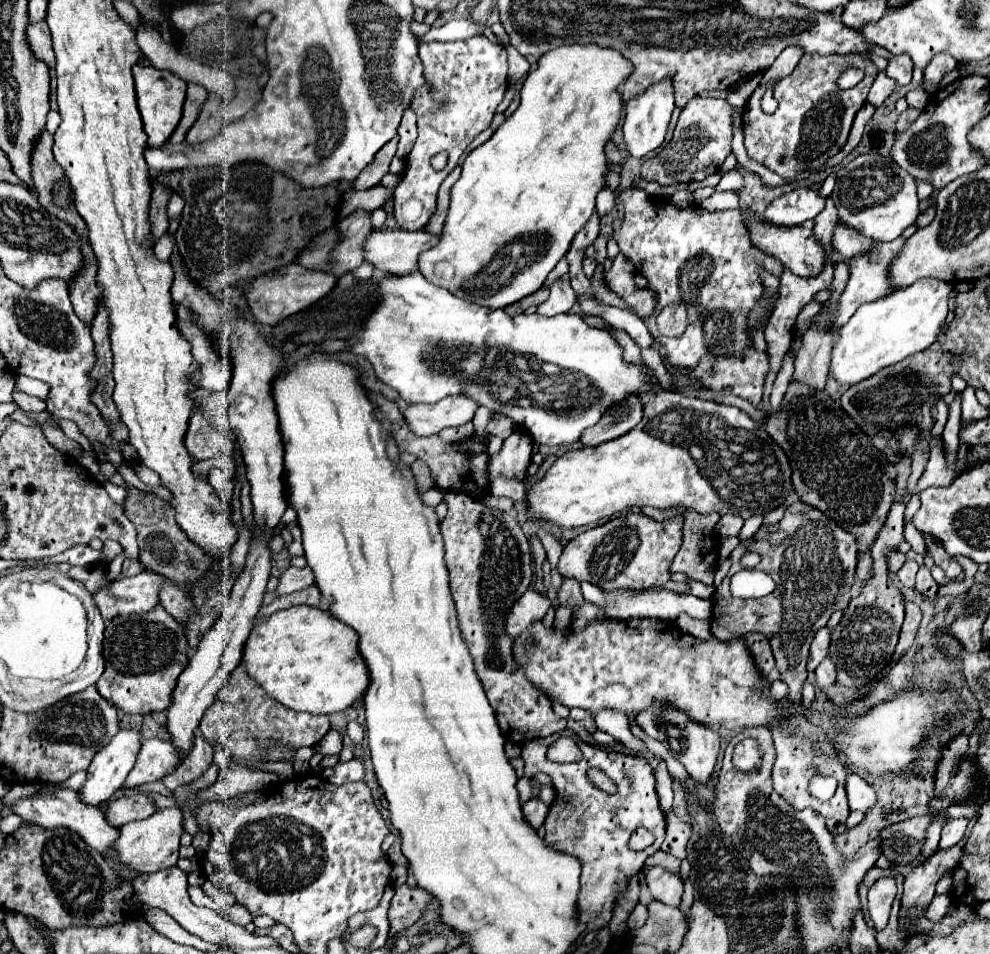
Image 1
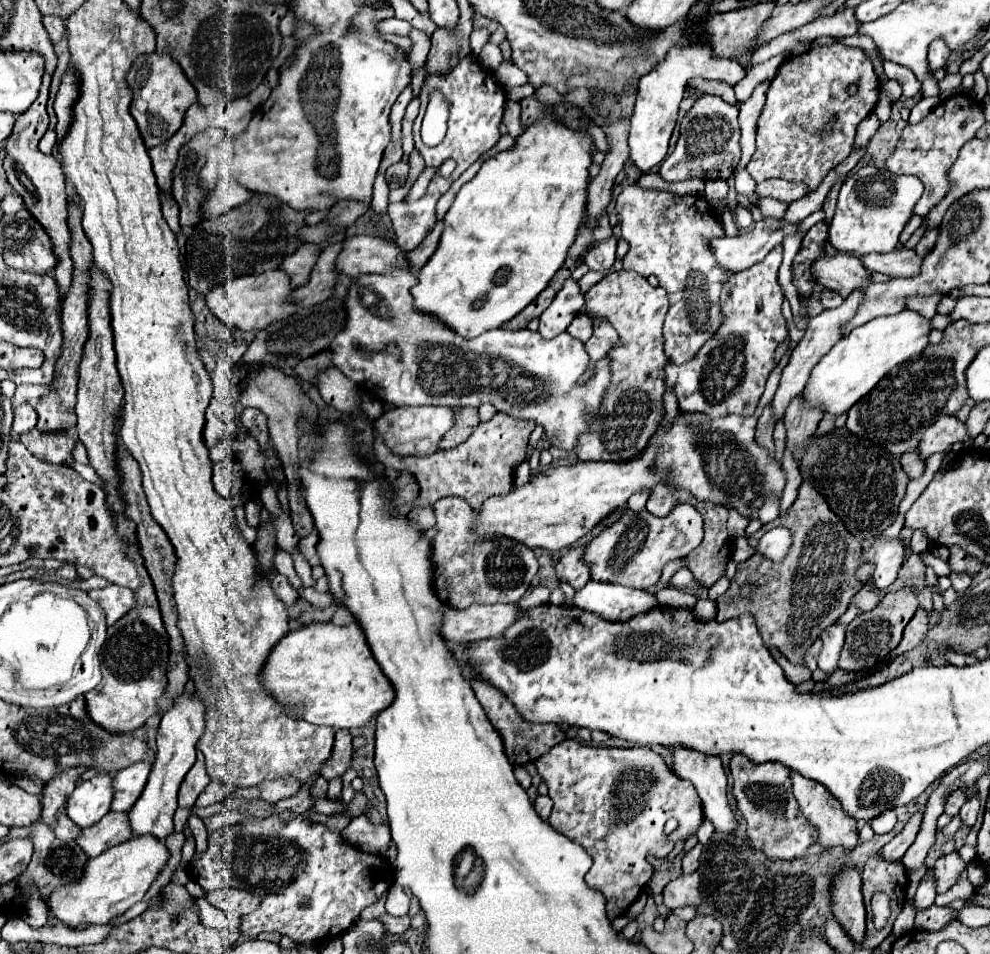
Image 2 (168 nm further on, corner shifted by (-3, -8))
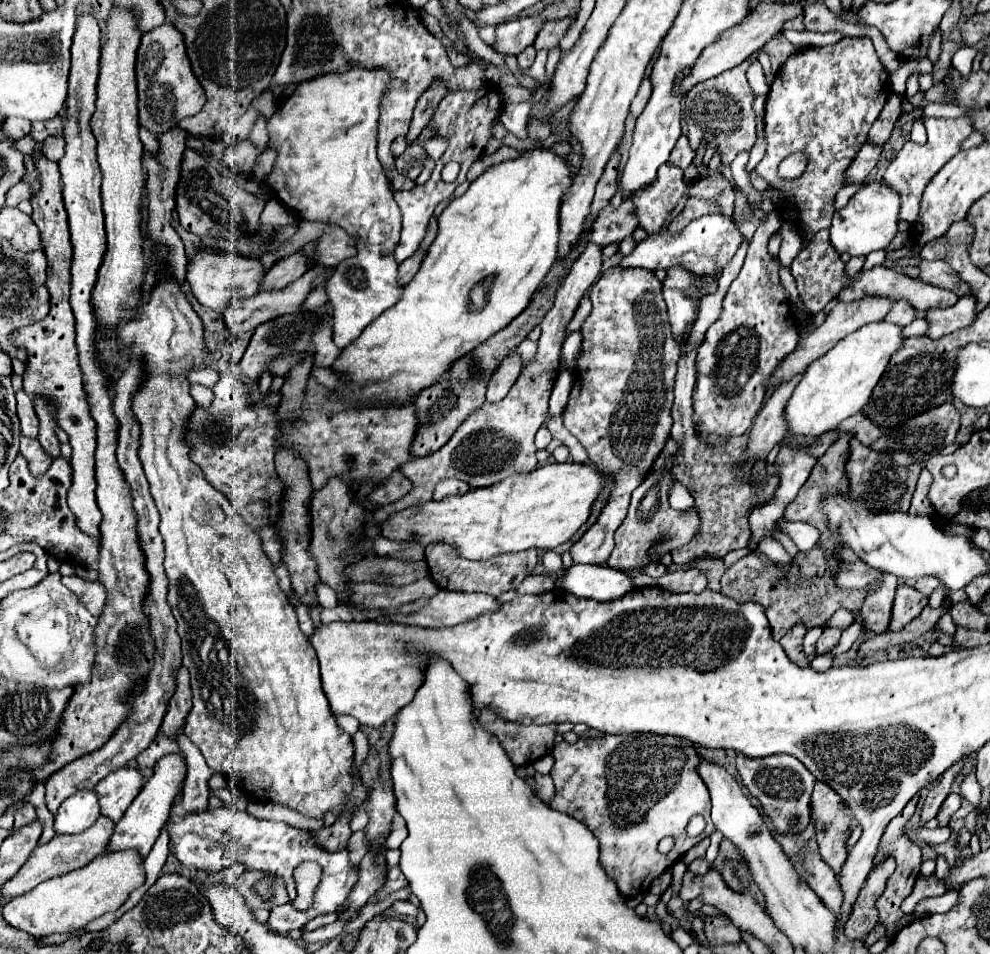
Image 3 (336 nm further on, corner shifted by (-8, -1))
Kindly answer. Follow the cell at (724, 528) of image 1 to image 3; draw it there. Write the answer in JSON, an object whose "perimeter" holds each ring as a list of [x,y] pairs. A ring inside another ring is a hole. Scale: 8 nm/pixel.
{"perimeter":[[[783,520],[783,532],[787,536],[791,536],[791,540],[795,542],[795,546],[801,552],[813,550],[819,544],[819,536],[821,536],[821,532],[815,526],[811,526],[811,524],[789,522],[789,520]]]}

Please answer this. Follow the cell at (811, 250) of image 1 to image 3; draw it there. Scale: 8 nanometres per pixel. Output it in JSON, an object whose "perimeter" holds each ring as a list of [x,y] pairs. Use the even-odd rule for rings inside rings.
{"perimeter":[[[875,266],[873,270],[869,272],[861,272],[859,274],[859,280],[853,282],[847,290],[843,290],[839,294],[839,300],[841,302],[853,302],[853,300],[861,300],[865,296],[883,296],[883,298],[889,298],[891,302],[899,302],[899,300],[905,300],[909,304],[917,304],[915,310],[929,310],[929,308],[949,308],[953,306],[959,298],[955,294],[951,294],[949,290],[943,290],[943,288],[937,288],[937,286],[931,286],[931,284],[925,284],[921,280],[913,280],[909,276],[905,276],[903,272],[897,272],[897,270],[891,270],[891,268],[885,268],[885,266]]]}

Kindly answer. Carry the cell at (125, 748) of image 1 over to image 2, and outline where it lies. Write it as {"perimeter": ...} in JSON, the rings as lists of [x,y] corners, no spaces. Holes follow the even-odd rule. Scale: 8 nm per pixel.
{"perimeter":[[[102,773],[90,781],[78,783],[68,799],[68,817],[82,829],[98,823],[112,805],[114,799],[114,775]]]}

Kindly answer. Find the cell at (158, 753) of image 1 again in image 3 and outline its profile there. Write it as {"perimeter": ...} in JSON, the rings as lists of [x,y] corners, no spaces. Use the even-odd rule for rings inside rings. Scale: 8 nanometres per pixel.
{"perimeter":[[[127,766],[111,772],[95,786],[101,814],[117,822],[125,814],[129,804],[135,800],[141,786],[143,786],[143,776],[137,768]]]}

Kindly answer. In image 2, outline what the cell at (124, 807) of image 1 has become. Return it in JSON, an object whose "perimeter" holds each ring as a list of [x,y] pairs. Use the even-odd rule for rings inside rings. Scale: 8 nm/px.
{"perimeter":[[[110,811],[96,825],[86,827],[82,831],[82,835],[78,837],[78,845],[82,845],[88,857],[96,857],[108,847],[120,845],[130,837],[132,837],[132,827],[130,827],[128,813]]]}

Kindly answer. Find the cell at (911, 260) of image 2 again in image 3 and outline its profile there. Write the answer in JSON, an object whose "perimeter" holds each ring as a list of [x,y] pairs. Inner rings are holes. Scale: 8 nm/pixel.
{"perimeter":[[[921,260],[919,262],[921,268],[921,280],[945,290],[955,292],[959,298],[961,296],[973,296],[973,290],[967,282],[961,280],[959,272],[955,272],[947,262],[929,262],[929,260]]]}

